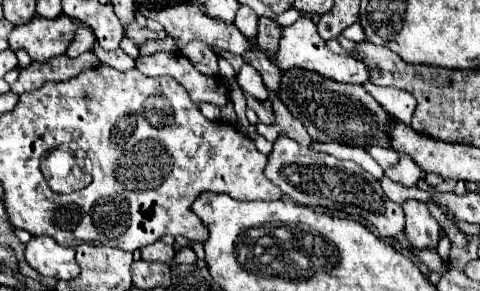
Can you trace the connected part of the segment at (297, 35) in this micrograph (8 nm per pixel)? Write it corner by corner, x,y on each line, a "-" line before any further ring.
299,17
293,25
283,27
281,39
279,39
279,49
273,55
273,63
281,71
289,71
293,67
299,67
299,69
315,71
315,73
319,73
327,79
337,81
337,83
357,83
357,85
361,85
369,79
369,71
361,61
353,59
351,55
337,55
327,47
327,41
317,33
317,27
309,17

